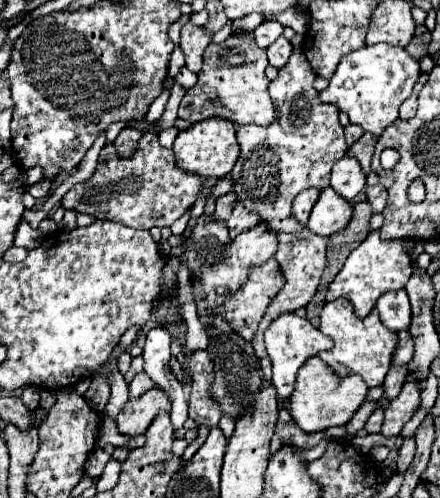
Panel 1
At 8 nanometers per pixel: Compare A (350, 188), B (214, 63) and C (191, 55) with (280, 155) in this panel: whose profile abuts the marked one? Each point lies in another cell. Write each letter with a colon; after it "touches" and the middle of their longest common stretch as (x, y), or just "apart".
A: touches (332, 168)
B: touches (271, 104)
C: apart

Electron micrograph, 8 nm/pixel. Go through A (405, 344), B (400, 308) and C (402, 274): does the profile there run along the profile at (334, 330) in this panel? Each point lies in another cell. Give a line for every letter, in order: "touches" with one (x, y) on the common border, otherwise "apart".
A: touches (393, 350)
B: touches (382, 322)
C: touches (351, 307)

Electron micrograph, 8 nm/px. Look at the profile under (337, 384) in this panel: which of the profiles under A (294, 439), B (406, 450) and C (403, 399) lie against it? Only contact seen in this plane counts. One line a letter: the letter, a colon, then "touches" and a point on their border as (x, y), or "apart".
A: touches (299, 427)
B: apart
C: apart

